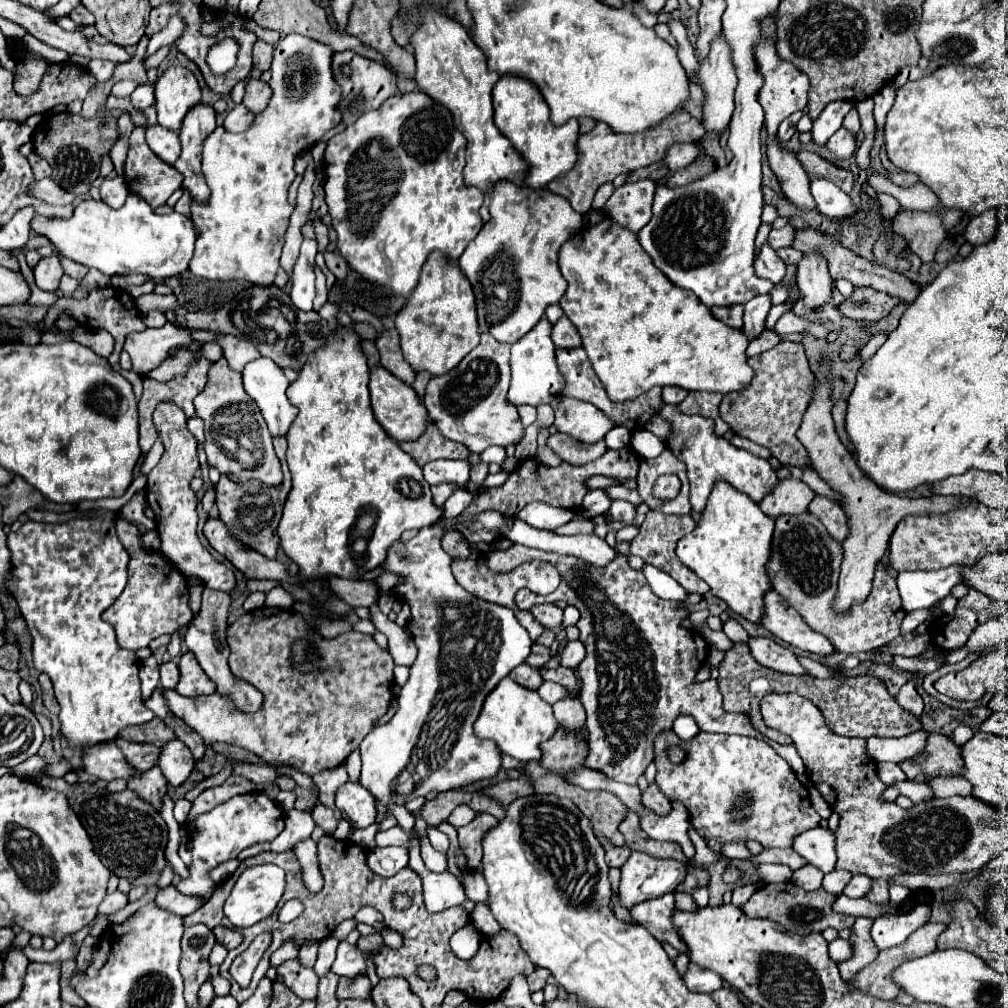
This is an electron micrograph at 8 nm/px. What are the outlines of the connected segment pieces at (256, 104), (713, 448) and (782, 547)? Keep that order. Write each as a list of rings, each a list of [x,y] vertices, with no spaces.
[[[250,80],[248,86],[246,86],[246,94],[244,94],[242,104],[250,112],[260,114],[268,106],[270,98],[272,98],[272,88],[266,82],[262,82],[262,80]]]
[[[664,404],[658,412],[664,420],[670,422],[672,430],[668,436],[668,448],[674,452],[676,458],[680,458],[686,464],[688,470],[688,480],[690,480],[690,504],[696,512],[704,510],[708,492],[712,490],[712,484],[716,480],[726,480],[734,488],[746,492],[752,496],[752,500],[760,502],[760,496],[764,492],[772,490],[772,484],[776,484],[776,472],[772,470],[768,460],[762,460],[758,456],[752,456],[750,452],[732,446],[724,436],[718,436],[714,432],[714,420],[706,416],[688,416],[680,412],[676,404]]]
[[[808,512],[778,516],[770,546],[770,558],[766,564],[772,588],[804,618],[804,622],[808,622],[812,630],[824,634],[836,650],[846,654],[876,650],[898,636],[900,622],[906,616],[906,612],[902,612],[896,580],[884,570],[884,564],[880,562],[868,600],[864,604],[852,606],[848,614],[838,616],[830,610],[830,604],[836,594],[840,562],[842,544],[828,538],[826,528]]]

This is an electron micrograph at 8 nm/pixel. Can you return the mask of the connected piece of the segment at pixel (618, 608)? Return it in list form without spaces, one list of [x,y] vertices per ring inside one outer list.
[[[526,546],[486,554],[486,566],[492,572],[510,572],[526,560],[552,562],[560,570],[562,582],[552,594],[546,596],[534,594],[526,588],[518,590],[518,608],[530,610],[536,604],[564,600],[580,610],[580,622],[576,626],[580,630],[580,642],[586,646],[586,658],[576,670],[582,680],[578,700],[588,716],[588,768],[602,770],[616,782],[636,786],[638,778],[644,776],[650,762],[654,762],[654,738],[666,730],[672,730],[678,716],[688,714],[696,720],[702,732],[740,734],[768,742],[790,764],[798,780],[802,784],[808,782],[806,768],[792,744],[782,746],[768,740],[752,728],[750,716],[744,712],[726,712],[722,708],[722,696],[716,680],[696,682],[696,672],[704,664],[704,648],[684,648],[684,634],[688,630],[682,626],[682,620],[690,616],[684,604],[700,602],[700,594],[688,594],[688,598],[680,602],[658,598],[650,590],[644,574],[628,566],[626,556],[616,556],[608,568],[592,570],[590,564],[576,560],[574,556],[556,558],[552,552],[540,552]]]

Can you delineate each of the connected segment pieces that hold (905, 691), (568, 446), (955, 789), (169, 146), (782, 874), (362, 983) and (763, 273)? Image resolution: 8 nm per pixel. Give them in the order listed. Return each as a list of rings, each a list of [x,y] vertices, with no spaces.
[[[906,682],[900,692],[896,694],[896,702],[904,708],[904,710],[910,710],[912,714],[916,714],[916,717],[919,718],[922,714],[922,698],[920,694],[916,692],[914,688],[914,682]]]
[[[560,432],[552,434],[548,438],[548,446],[564,460],[564,462],[570,462],[570,464],[586,464],[586,462],[592,462],[596,460],[604,450],[606,450],[606,444],[604,440],[596,442],[594,446],[584,446],[580,444],[578,440],[572,440],[570,436],[564,436]]]
[[[932,776],[926,780],[926,784],[934,790],[936,798],[948,798],[948,796],[968,796],[972,790],[972,784],[960,776]]]
[[[152,124],[146,128],[146,142],[150,144],[150,150],[160,156],[164,162],[174,164],[176,156],[180,154],[180,140],[178,134],[160,126],[160,124]]]
[[[758,864],[756,874],[762,884],[770,884],[770,882],[788,882],[792,876],[792,870],[780,864]]]
[[[360,974],[356,978],[340,978],[338,982],[338,998],[370,998],[370,980],[366,974]]]
[[[764,242],[758,250],[758,256],[754,258],[754,268],[760,278],[768,278],[774,284],[778,284],[786,274],[786,264],[776,256],[776,250],[768,242]]]

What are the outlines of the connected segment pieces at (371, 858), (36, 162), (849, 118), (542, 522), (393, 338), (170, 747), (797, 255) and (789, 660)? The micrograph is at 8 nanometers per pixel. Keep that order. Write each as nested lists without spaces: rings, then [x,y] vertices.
[[[372,848],[368,850],[368,868],[378,876],[394,876],[408,864],[406,848]]]
[[[34,152],[28,156],[28,162],[30,162],[30,166],[32,166],[32,172],[34,172],[34,178],[36,178],[36,180],[42,180],[42,178],[50,176],[48,164],[46,164],[44,160],[40,160],[38,156],[34,156]]]
[[[852,108],[846,116],[844,116],[844,122],[842,122],[842,128],[846,128],[854,138],[858,136],[860,132],[860,118],[858,118],[858,112],[856,108]]]
[[[530,504],[524,506],[524,510],[518,512],[518,518],[532,524],[534,528],[548,528],[548,530],[556,530],[558,526],[570,522],[576,516],[574,510],[566,510],[566,508],[552,508],[546,504]]]
[[[384,330],[382,334],[378,334],[376,348],[380,352],[380,364],[388,372],[392,372],[396,378],[400,378],[402,382],[412,384],[412,380],[416,378],[416,374],[410,368],[410,364],[402,358],[400,344],[398,344],[398,332],[396,330]]]
[[[170,740],[160,748],[158,766],[166,776],[168,784],[180,786],[194,768],[194,756],[190,748],[180,740]]]
[[[780,248],[780,250],[778,250],[778,256],[780,256],[786,264],[798,264],[798,262],[804,258],[804,254],[802,254],[800,250],[794,250],[794,248]]]
[[[754,636],[746,644],[748,644],[754,660],[766,668],[772,668],[778,672],[788,672],[788,674],[808,674],[796,660],[794,652],[790,652],[786,646],[770,640],[770,638]]]

